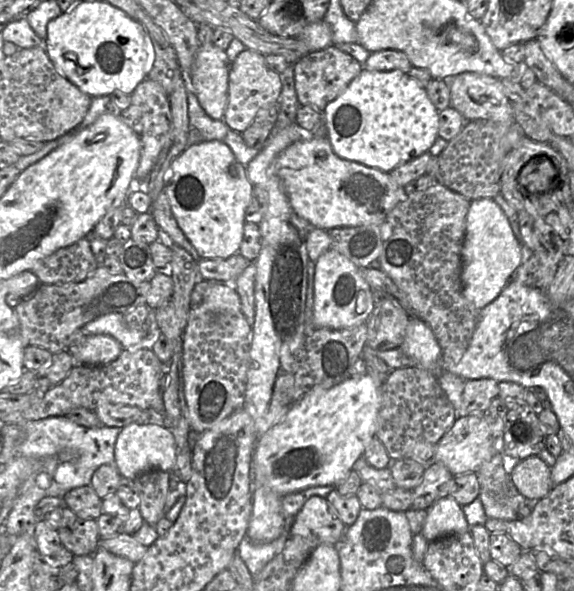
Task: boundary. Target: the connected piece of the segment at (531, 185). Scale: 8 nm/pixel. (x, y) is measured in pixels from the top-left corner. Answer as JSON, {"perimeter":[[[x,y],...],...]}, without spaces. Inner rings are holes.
{"perimeter":[[[545,155],[529,160],[518,175],[519,185],[527,192],[540,194],[550,191],[556,181],[557,171]]]}

